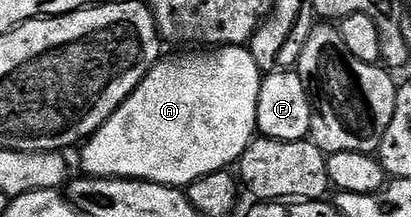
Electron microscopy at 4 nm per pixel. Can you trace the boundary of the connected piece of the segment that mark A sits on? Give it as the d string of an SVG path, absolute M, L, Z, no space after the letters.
M218 46L216 48L201 48L196 52L181 52L185 54L173 54L162 57L154 62L144 80L136 86L129 98L118 110L109 117L103 125L80 147L81 166L86 175L91 178L136 178L138 182L154 182L160 186L174 188L188 188L192 182L199 180L208 174L214 174L217 170L223 170L240 163L243 152L248 148L258 133L257 129L257 105L259 104L259 88L263 71L259 64L255 64L255 56L245 46Z

